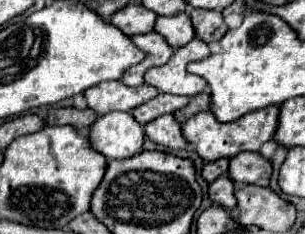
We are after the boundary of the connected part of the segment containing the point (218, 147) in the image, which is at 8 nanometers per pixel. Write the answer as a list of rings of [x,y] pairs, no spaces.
[[[271,105],[267,109],[259,109],[259,113],[247,113],[247,117],[241,117],[239,121],[221,123],[215,119],[213,113],[197,113],[195,117],[187,119],[183,123],[183,135],[185,139],[195,147],[199,157],[203,161],[215,161],[221,157],[235,157],[241,151],[259,151],[261,145],[275,137],[275,129],[279,125],[279,107]]]

